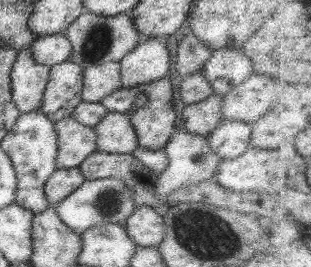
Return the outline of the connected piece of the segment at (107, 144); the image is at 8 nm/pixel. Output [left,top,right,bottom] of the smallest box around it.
[92,112,138,154]

